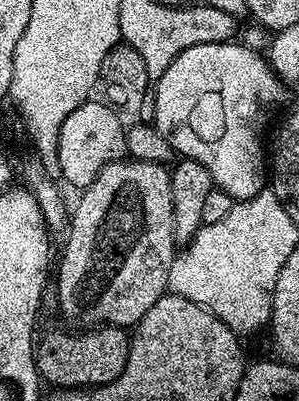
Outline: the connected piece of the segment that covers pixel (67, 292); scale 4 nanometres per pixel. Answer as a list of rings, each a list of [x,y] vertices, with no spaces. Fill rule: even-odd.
[[[136,160],[106,161],[96,171],[93,183],[82,189],[77,207],[72,207],[71,217],[67,222],[69,239],[65,242],[65,251],[61,254],[61,267],[56,267],[57,302],[61,305],[61,314],[69,322],[74,322],[77,328],[96,328],[98,326],[120,326],[122,328],[136,327],[141,318],[169,290],[169,269],[175,257],[175,224],[173,223],[173,204],[171,202],[171,170],[168,165],[159,162],[138,162]]]

